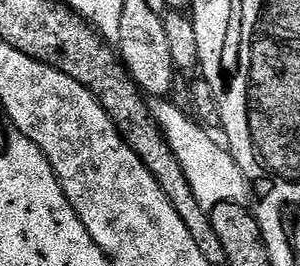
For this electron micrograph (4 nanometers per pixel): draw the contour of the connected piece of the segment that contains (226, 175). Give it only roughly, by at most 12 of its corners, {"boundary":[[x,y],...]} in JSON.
{"boundary":[[163,99],[153,116],[201,207],[246,202],[239,164],[194,116]]}

